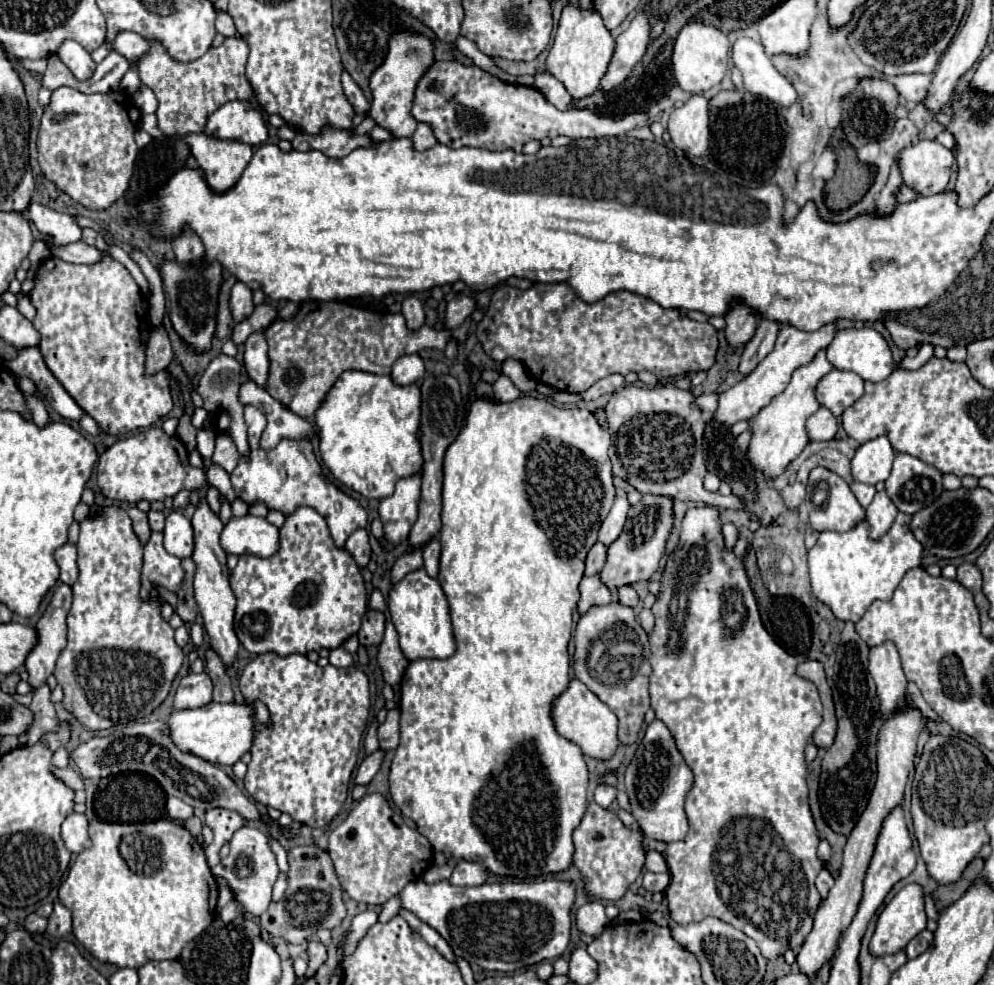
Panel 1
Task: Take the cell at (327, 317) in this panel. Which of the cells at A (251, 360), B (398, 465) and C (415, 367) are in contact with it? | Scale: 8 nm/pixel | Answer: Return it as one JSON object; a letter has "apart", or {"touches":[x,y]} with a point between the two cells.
{"A":{"touches":[267,356]},"B":{"touches":[338,378]},"C":{"touches":[399,357]}}

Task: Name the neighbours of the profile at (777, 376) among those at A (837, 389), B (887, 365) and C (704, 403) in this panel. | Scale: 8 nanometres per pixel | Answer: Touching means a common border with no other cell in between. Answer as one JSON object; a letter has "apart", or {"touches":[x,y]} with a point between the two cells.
{"A":"apart","B":{"touches":[832,340]},"C":{"touches":[717,405]}}

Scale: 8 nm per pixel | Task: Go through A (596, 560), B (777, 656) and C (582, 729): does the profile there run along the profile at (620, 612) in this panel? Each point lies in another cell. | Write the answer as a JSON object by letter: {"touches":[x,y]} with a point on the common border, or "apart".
{"A":"apart","B":{"touches":[651,669]},"C":{"touches":[603,702]}}

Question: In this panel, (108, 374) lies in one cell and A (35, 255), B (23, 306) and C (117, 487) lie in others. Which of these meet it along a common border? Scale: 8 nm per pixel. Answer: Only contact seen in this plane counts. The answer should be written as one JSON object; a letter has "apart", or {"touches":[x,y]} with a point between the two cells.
{"A":{"touches":[39,265]},"B":{"touches":[34,307]},"C":{"touches":[134,431]}}

